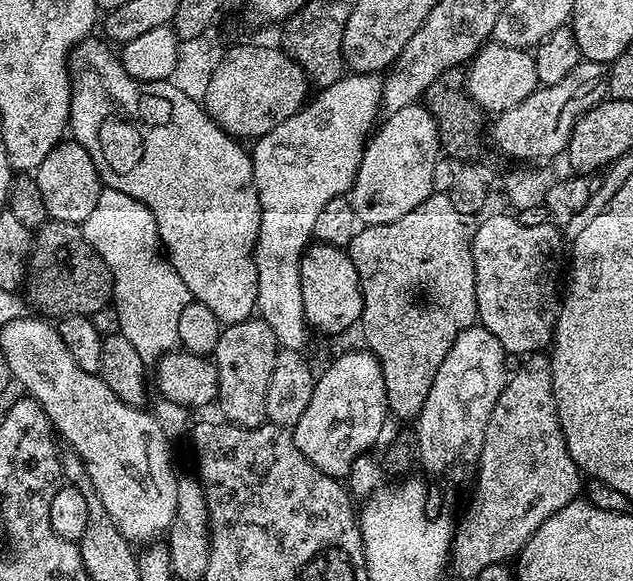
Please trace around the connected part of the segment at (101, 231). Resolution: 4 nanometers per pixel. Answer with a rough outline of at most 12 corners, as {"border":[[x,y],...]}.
{"border":[[102,189],[80,223],[146,364],[178,349],[187,284],[155,216]]}

